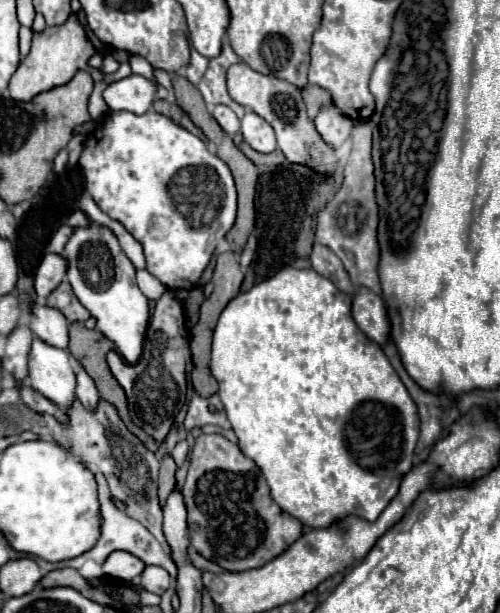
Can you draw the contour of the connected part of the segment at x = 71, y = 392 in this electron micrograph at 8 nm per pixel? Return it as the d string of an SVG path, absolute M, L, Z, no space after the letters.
M34 338L28 362L30 386L58 406L70 406L75 399L76 372L73 359L66 350L48 346Z

